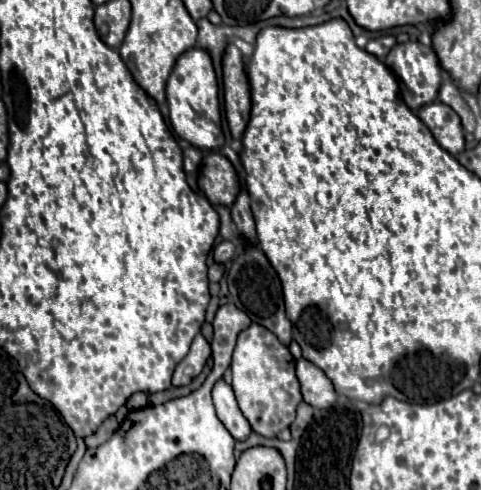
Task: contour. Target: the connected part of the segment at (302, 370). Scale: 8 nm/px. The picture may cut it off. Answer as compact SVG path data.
M297 360L297 378L301 380L303 400L313 408L331 408L337 400L331 380L309 360Z

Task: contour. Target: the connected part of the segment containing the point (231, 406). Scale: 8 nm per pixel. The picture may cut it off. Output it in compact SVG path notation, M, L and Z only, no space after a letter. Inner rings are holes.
M219 380L213 386L211 396L213 396L213 406L217 410L217 416L225 424L225 428L231 432L231 436L237 440L245 440L251 434L251 426L237 406L233 388L225 380Z

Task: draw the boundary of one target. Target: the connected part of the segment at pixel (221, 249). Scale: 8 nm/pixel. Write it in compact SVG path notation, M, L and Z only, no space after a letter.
M222 241L213 249L213 258L216 263L223 264L232 259L236 254L237 247L231 241Z

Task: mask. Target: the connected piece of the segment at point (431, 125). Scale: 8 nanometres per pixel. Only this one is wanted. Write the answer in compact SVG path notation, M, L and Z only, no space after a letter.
M435 100L433 104L425 104L425 108L421 108L417 116L431 130L437 144L449 154L455 156L465 148L465 132L461 126L461 118L453 112L453 108Z

